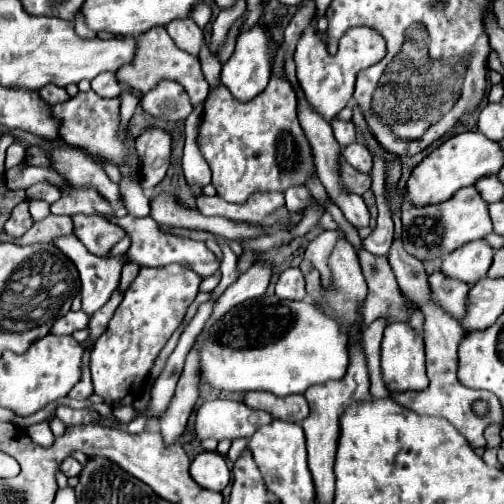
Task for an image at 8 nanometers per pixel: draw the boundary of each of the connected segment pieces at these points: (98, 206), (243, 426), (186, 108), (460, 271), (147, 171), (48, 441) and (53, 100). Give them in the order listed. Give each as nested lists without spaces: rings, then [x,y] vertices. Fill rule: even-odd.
[[[68,185],[62,189],[62,199],[50,205],[50,211],[54,215],[102,215],[102,217],[112,217],[114,209],[110,203],[100,197],[94,189],[76,189]]]
[[[216,399],[204,403],[196,413],[196,435],[200,439],[250,439],[254,431],[274,417],[266,411],[256,411],[238,401]]]
[[[160,81],[140,99],[140,107],[164,121],[180,121],[192,113],[192,103],[188,95],[184,95],[184,87],[172,81]]]
[[[484,239],[466,243],[442,259],[442,273],[450,279],[474,285],[478,279],[486,277],[492,265],[492,253],[492,247],[484,243]]]
[[[150,127],[136,139],[136,151],[140,155],[142,167],[142,187],[150,189],[156,187],[168,167],[170,167],[170,153],[172,153],[172,135],[166,129]]]
[[[40,422],[29,426],[27,429],[28,436],[34,443],[43,447],[49,447],[54,443],[54,435],[47,422]]]
[[[50,83],[48,87],[42,87],[42,89],[38,91],[38,95],[40,95],[46,103],[50,103],[50,105],[56,105],[56,103],[62,103],[62,101],[68,99],[66,89],[56,87],[56,85],[52,85],[52,83]]]

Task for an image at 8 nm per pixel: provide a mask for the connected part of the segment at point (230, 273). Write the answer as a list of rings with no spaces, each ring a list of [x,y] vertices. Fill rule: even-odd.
[[[220,239],[220,241],[218,241],[218,245],[222,247],[222,253],[224,253],[224,259],[222,259],[222,265],[220,265],[222,279],[220,279],[220,283],[216,285],[216,289],[210,293],[210,301],[218,299],[218,297],[220,297],[220,293],[222,293],[222,291],[226,291],[226,289],[228,289],[228,287],[230,287],[230,285],[240,277],[238,267],[236,267],[238,257],[234,255],[234,251],[226,245],[226,241],[224,241],[224,239]]]

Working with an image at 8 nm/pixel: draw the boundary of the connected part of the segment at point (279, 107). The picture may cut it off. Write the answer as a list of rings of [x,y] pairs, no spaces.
[[[272,75],[268,87],[246,103],[240,103],[232,97],[232,93],[220,85],[210,91],[206,99],[204,123],[200,127],[200,151],[212,169],[212,185],[216,187],[218,195],[230,203],[244,203],[254,193],[264,191],[280,191],[284,193],[292,185],[306,185],[314,177],[314,157],[312,147],[302,133],[302,127],[296,117],[296,95],[292,85],[284,81],[280,75]]]

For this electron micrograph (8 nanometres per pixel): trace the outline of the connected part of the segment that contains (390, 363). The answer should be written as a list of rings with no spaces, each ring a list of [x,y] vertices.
[[[392,323],[390,327],[386,327],[382,339],[380,369],[384,385],[390,393],[422,391],[424,387],[428,387],[428,377],[424,367],[424,341],[408,323]]]

